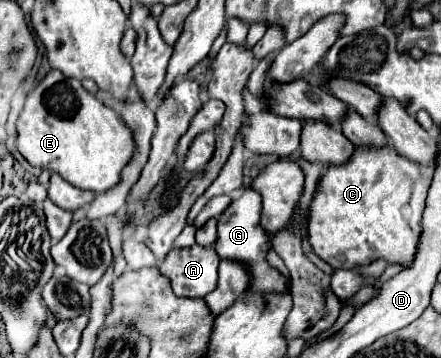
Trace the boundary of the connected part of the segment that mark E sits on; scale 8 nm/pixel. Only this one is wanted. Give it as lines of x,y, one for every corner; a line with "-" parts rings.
56,69
28,93
16,131
18,151
32,167
58,173
74,187
94,193
102,193
120,181
120,171
134,151
132,133
118,121
116,113
88,93
78,79
64,77

